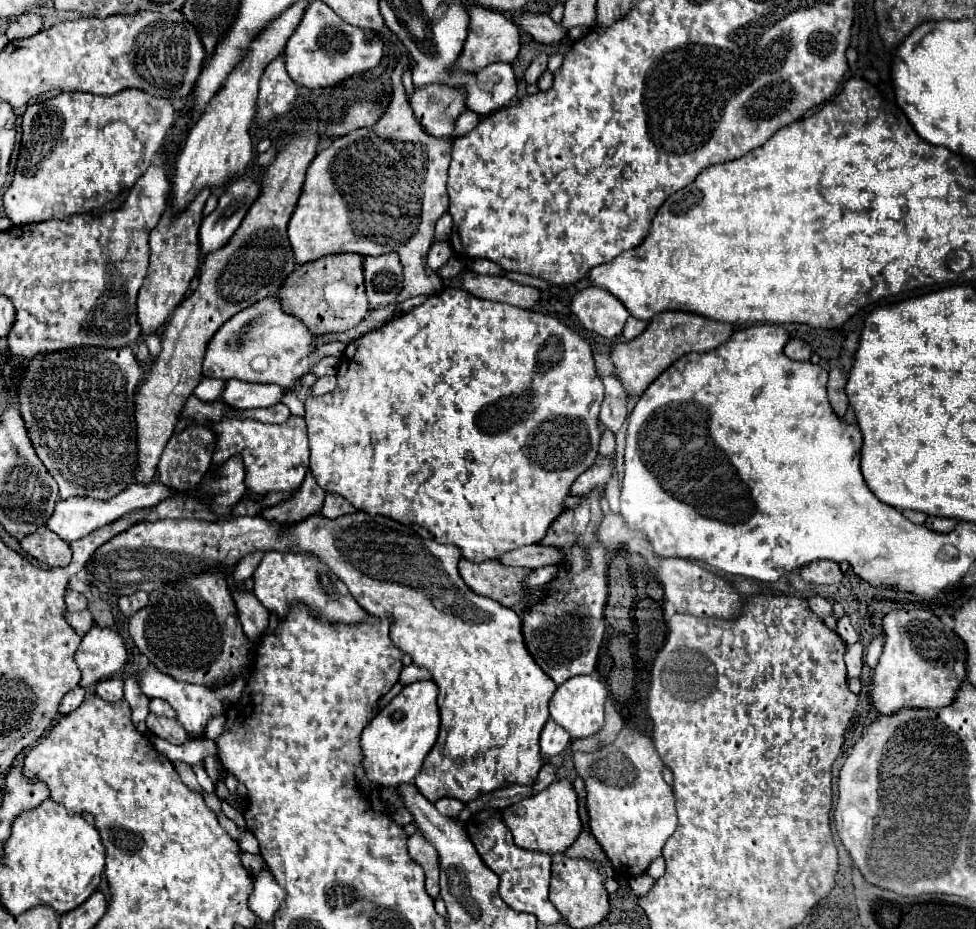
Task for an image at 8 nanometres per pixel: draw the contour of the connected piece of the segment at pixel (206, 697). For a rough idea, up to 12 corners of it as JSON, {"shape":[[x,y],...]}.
{"shape":[[156,668],[136,676],[152,700],[166,700],[190,736],[240,698],[244,678],[206,688]]}

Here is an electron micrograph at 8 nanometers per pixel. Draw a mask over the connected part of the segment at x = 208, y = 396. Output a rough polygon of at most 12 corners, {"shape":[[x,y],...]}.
{"shape":[[202,378],[194,394],[202,402],[214,402],[224,382]]}

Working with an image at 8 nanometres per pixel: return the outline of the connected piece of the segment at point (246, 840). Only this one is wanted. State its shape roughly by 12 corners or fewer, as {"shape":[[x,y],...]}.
{"shape":[[246,830],[240,834],[238,844],[244,852],[260,854],[258,842]]}

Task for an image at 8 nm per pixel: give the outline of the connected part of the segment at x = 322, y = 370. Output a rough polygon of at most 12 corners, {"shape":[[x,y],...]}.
{"shape":[[322,358],[312,370],[312,374],[328,376],[336,374],[334,358]]}

